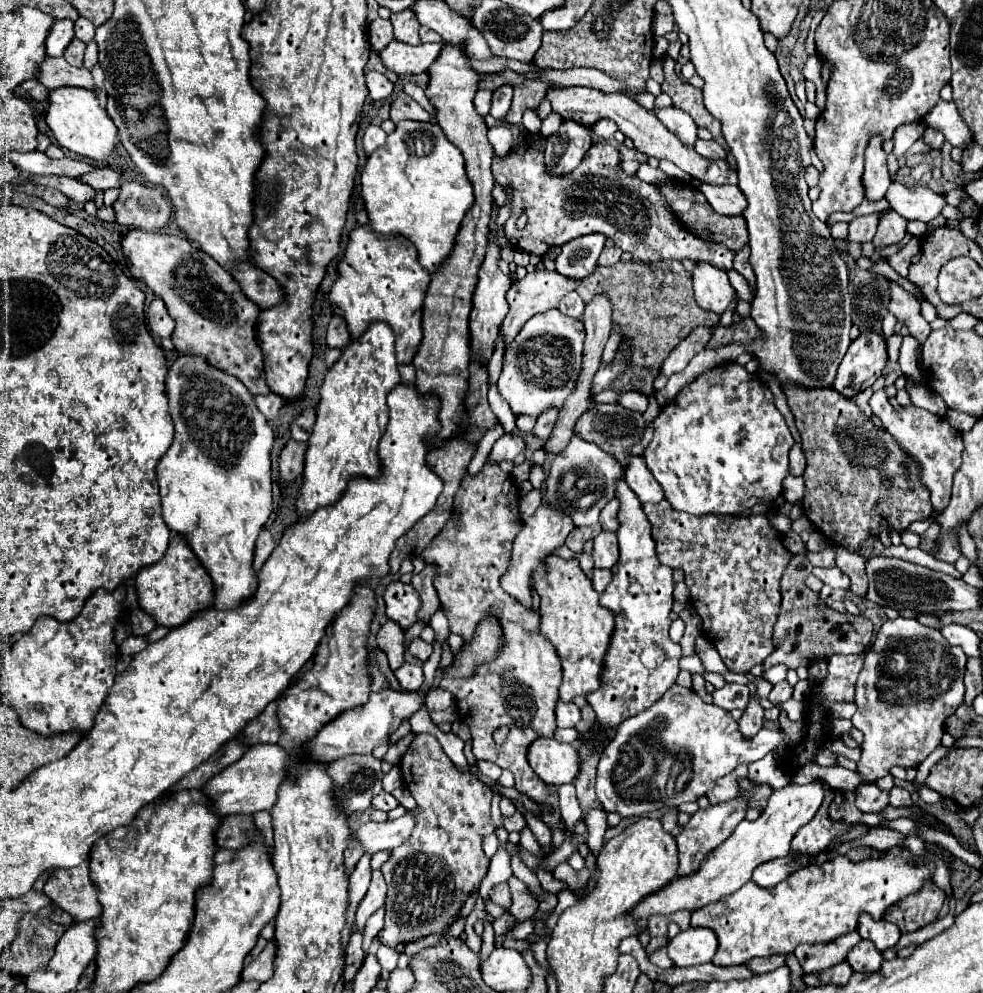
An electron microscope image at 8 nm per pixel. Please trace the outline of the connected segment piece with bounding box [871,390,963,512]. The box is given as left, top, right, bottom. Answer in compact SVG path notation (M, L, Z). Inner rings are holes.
M877 390L871 396L871 410L883 422L885 430L899 442L899 446L919 464L919 480L923 486L929 488L933 508L937 512L945 510L945 506L949 504L953 474L961 466L961 450L963 450L961 432L951 428L951 424L945 418L935 416L923 408L905 406L903 412L895 410L889 404L889 396L885 394L885 390Z

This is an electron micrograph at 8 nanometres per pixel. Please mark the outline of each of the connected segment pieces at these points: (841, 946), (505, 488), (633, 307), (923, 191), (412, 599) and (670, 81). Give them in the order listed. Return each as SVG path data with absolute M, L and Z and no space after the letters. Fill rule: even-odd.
M849 932L843 934L831 942L825 944L801 944L795 950L795 956L799 958L803 972L817 972L829 966L835 966L837 962L845 960L847 952L861 940L861 936L857 932Z
M485 464L477 476L467 474L463 478L455 506L463 512L461 520L457 524L449 522L421 552L421 556L439 566L435 590L445 616L449 618L451 632L461 634L463 640L469 642L481 614L493 612L501 618L507 644L497 662L481 666L481 670L469 680L445 680L441 682L441 688L449 690L457 700L457 714L469 726L473 736L475 758L485 758L503 770L511 770L515 776L515 788L521 794L535 802L545 802L551 796L549 784L541 782L541 778L531 770L527 750L533 740L541 736L553 738L557 730L555 708L563 676L557 652L539 632L539 614L525 614L525 610L521 610L521 606L517 606L517 602L513 602L513 598L509 598L499 586L499 578L505 572L505 566L509 566L513 538L523 526L517 510L519 488L499 466ZM501 726L509 728L509 736L503 746L497 746L493 742L493 732Z
M631 260L631 262L617 262L615 266L609 266L609 268L599 266L589 278L585 278L585 282L577 286L577 292L581 294L581 298L585 298L585 302L589 302L589 298L593 298L597 290L609 290L609 296L613 298L613 322L621 326L625 338L633 340L631 366L635 368L635 372L627 372L625 378L617 382L617 386L613 386L613 390L639 390L649 396L653 392L653 380L659 376L661 362L671 354L671 350L679 346L679 342L685 340L697 326L713 328L719 322L717 314L701 310L697 306L693 298L693 288L691 288L691 276L681 266L681 262L665 262L665 266L645 266L643 262Z
M893 180L889 186L889 194L885 196L891 204L891 210L901 214L907 220L921 220L931 222L937 218L947 204L945 198L927 186L915 186L915 184L903 184L899 180Z
M393 580L385 594L387 616L395 620L403 630L411 628L417 622L417 612L421 610L421 598L411 584L403 584L401 580Z
M665 56L663 70L665 70L665 84L661 84L661 88L673 98L673 106L691 114L697 126L707 128L715 140L721 138L721 122L717 122L717 118L713 118L709 110L703 106L703 94L699 88L691 84L681 84L681 80L675 74L675 60L671 56Z

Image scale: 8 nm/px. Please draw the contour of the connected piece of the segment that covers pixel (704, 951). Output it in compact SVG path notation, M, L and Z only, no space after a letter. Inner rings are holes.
M689 928L679 932L673 940L669 940L667 950L669 958L673 958L675 966L695 966L707 964L713 960L713 954L719 948L717 934L707 928Z

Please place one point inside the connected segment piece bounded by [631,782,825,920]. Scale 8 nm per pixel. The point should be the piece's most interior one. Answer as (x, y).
(723, 871)

